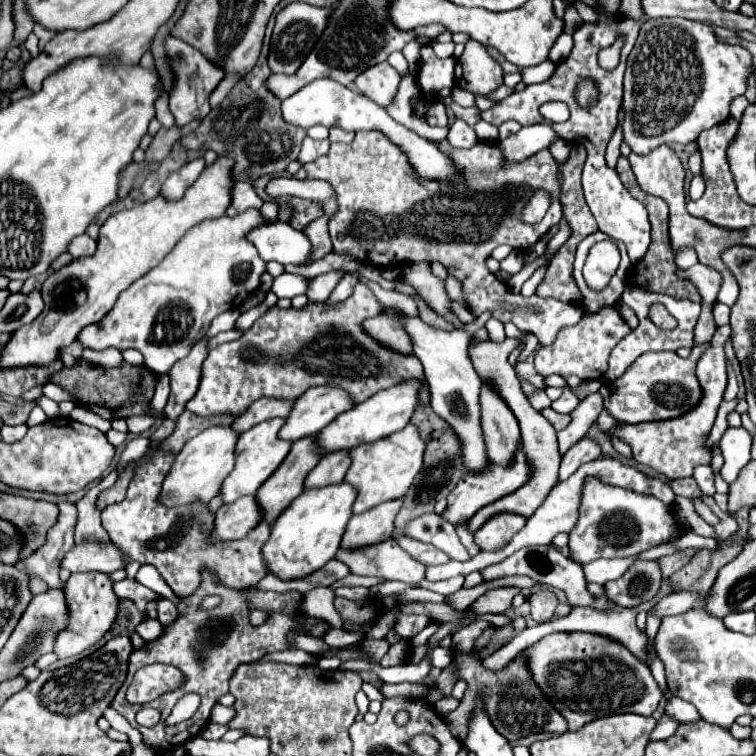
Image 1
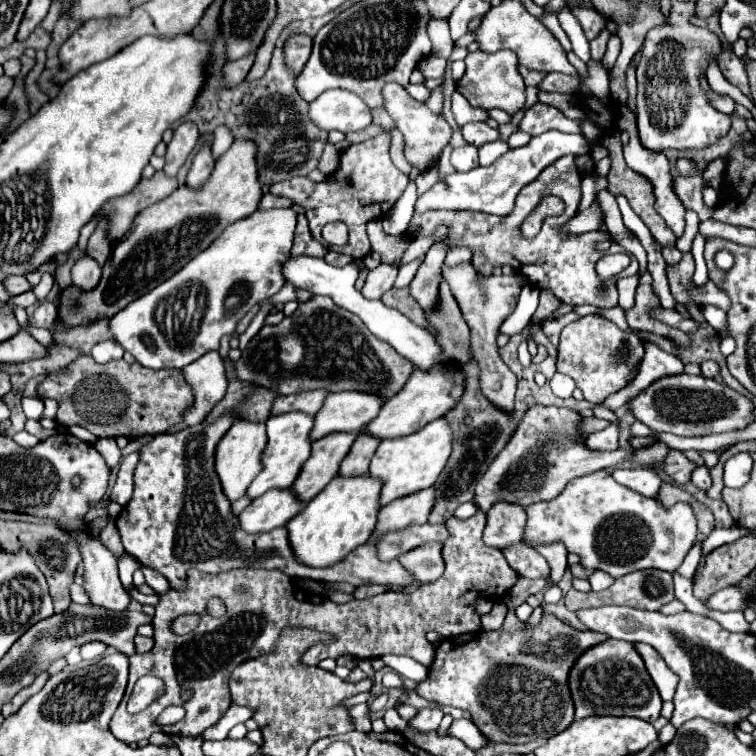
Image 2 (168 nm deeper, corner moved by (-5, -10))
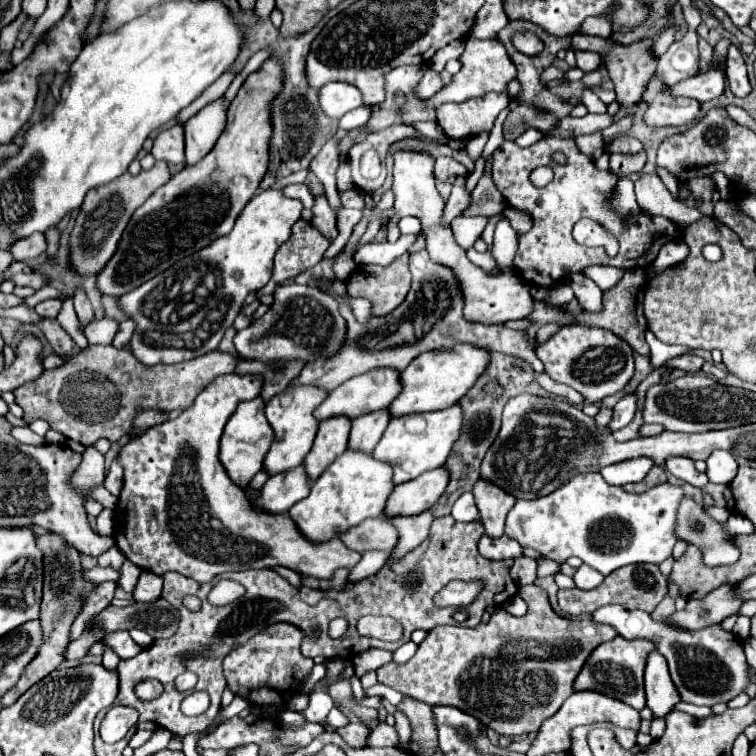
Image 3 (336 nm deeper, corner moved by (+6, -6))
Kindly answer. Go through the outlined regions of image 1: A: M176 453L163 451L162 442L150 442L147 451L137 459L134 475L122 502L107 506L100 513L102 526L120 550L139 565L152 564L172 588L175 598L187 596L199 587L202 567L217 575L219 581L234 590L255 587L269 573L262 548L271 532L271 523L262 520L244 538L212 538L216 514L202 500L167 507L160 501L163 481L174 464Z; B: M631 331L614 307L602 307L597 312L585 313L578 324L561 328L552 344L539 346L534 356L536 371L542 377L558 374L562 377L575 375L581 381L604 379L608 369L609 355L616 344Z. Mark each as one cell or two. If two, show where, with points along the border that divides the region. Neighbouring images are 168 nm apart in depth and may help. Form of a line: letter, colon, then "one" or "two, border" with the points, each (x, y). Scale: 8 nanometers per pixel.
A: one
B: one

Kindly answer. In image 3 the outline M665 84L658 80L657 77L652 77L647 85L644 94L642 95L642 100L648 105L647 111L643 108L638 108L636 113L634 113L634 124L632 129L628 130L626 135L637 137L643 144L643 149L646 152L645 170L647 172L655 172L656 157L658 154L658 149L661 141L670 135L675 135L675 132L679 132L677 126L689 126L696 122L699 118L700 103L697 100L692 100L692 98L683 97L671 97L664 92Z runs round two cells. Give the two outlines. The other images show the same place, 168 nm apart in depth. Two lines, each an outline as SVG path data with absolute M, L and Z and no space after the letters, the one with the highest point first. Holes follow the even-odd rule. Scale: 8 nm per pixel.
M652 77L642 100L648 105L645 122L654 127L689 126L699 118L700 103L692 98L671 97L664 92L665 84Z
M638 108L634 113L634 124L632 129L628 130L626 135L637 137L643 144L643 149L646 152L645 170L647 172L655 172L656 157L661 141L670 135L675 135L675 132L679 132L679 128L675 126L667 127L654 127L647 124L644 119L646 111L643 108Z

